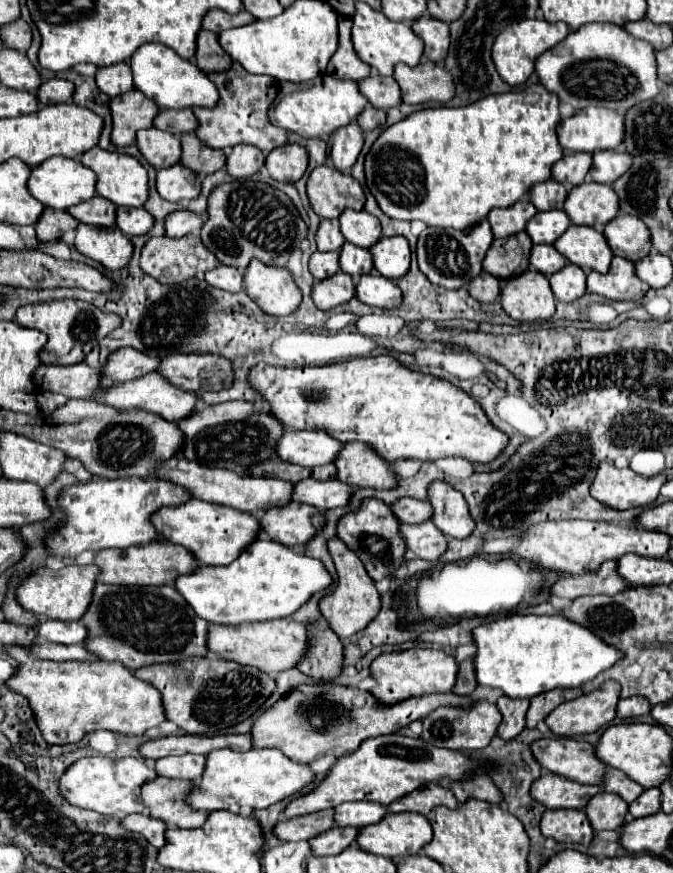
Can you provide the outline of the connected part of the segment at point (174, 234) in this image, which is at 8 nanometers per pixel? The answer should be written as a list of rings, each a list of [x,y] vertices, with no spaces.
[[[174,211],[164,219],[164,227],[166,227],[166,235],[172,239],[184,237],[188,233],[200,233],[202,227],[202,219],[192,213],[192,211]]]

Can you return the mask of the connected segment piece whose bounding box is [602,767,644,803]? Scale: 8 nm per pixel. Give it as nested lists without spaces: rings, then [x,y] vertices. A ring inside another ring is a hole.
[[[608,767],[606,769],[606,777],[604,777],[604,785],[602,785],[604,791],[612,791],[612,793],[618,793],[626,803],[632,803],[634,799],[638,799],[644,791],[642,785],[634,783],[626,773],[614,769],[614,767]]]

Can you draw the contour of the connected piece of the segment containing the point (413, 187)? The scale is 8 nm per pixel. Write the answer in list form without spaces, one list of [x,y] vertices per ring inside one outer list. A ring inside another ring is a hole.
[[[540,83],[530,85],[524,91],[512,91],[512,93],[502,93],[502,95],[490,95],[486,99],[478,99],[478,103],[466,105],[466,107],[436,107],[436,109],[422,109],[416,111],[412,115],[408,115],[406,119],[390,125],[370,147],[366,159],[364,159],[364,175],[366,175],[366,185],[370,189],[370,193],[376,197],[380,209],[392,217],[392,219],[404,219],[404,221],[414,221],[420,219],[424,221],[428,227],[452,227],[452,229],[470,229],[472,225],[478,225],[482,219],[486,219],[486,215],[490,213],[490,209],[494,207],[510,207],[516,201],[522,199],[522,195],[528,193],[528,189],[534,183],[546,181],[550,179],[550,169],[552,165],[562,159],[562,147],[556,139],[556,127],[560,113],[558,113],[558,97],[552,91],[546,91]]]

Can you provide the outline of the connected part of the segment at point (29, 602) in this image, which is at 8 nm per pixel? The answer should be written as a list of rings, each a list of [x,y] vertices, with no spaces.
[[[86,565],[86,567],[64,567],[60,571],[52,571],[48,567],[38,569],[34,575],[22,581],[22,585],[16,589],[18,601],[26,611],[32,611],[36,615],[44,615],[58,621],[78,621],[86,607],[90,605],[96,581],[100,575],[98,565]]]

